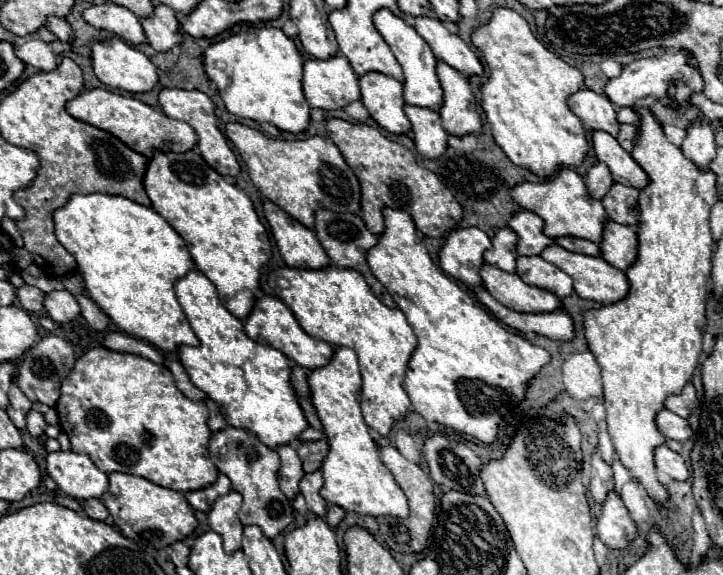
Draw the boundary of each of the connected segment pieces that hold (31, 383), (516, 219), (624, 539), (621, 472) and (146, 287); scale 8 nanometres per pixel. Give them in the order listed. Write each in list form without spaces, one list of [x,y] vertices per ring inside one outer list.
[[[46,336],[24,354],[20,370],[18,370],[20,372],[18,374],[18,388],[32,402],[38,400],[48,406],[56,406],[56,402],[60,398],[60,384],[64,382],[64,376],[68,376],[68,372],[72,372],[74,362],[76,362],[74,350],[66,340],[62,340],[58,336]]]
[[[522,210],[512,216],[508,226],[518,234],[518,254],[520,256],[538,256],[544,248],[552,246],[554,240],[544,236],[544,220],[534,212]]]
[[[610,492],[602,504],[602,514],[598,520],[598,538],[612,550],[626,548],[636,536],[636,524],[630,518],[630,512],[622,504],[616,492]]]
[[[618,460],[612,464],[612,470],[614,470],[614,480],[616,480],[616,486],[618,486],[618,488],[616,488],[616,492],[620,494],[620,486],[624,486],[626,482],[630,482],[630,480],[628,480],[628,470],[626,470],[626,468],[624,468]]]
[[[74,194],[64,208],[54,212],[54,224],[56,238],[76,258],[78,268],[84,274],[88,296],[110,316],[110,320],[122,332],[146,340],[166,354],[178,352],[180,346],[200,344],[174,294],[176,280],[194,268],[194,260],[182,236],[156,210],[136,204],[124,196]]]

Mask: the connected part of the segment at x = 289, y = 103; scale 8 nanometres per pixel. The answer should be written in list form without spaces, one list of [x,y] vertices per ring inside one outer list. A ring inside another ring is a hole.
[[[250,26],[212,44],[204,52],[204,68],[216,82],[230,114],[256,122],[270,122],[284,132],[300,134],[308,128],[310,106],[302,92],[302,56],[296,44],[278,28]]]

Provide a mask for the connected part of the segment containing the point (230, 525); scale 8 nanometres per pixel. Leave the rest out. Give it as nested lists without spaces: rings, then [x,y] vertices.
[[[232,490],[230,494],[220,496],[208,514],[208,524],[216,534],[222,536],[224,552],[228,554],[240,550],[242,530],[244,530],[244,526],[238,520],[240,506],[242,506],[242,496]]]

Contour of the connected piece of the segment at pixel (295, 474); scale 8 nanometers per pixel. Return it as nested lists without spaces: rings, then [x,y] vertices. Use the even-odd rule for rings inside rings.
[[[282,446],[278,450],[280,458],[282,458],[282,468],[278,472],[278,482],[280,482],[280,490],[288,496],[288,500],[294,500],[298,494],[298,484],[304,476],[304,468],[302,468],[302,460],[298,458],[296,450],[292,446]]]

